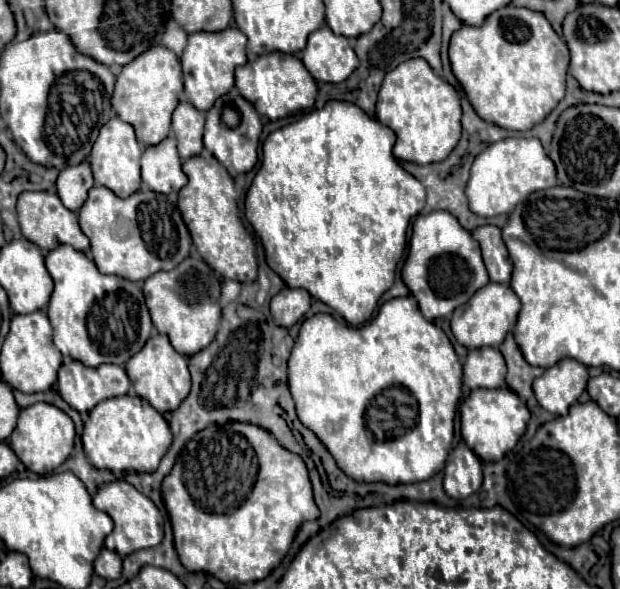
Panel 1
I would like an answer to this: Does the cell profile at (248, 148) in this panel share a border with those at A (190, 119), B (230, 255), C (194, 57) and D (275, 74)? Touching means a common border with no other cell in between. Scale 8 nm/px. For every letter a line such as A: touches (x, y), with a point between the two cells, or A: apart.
A: touches (203, 132)
B: touches (221, 164)
C: touches (219, 97)
D: touches (248, 102)

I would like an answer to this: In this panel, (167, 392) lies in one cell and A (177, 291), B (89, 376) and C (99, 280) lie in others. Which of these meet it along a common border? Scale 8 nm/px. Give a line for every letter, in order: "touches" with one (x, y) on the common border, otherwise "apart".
A: touches (172, 344)
B: touches (128, 377)
C: touches (139, 350)

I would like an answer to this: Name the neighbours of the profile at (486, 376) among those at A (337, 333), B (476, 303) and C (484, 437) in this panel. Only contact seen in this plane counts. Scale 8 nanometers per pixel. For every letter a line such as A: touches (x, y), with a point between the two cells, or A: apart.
A: touches (462, 374)
B: touches (483, 345)
C: touches (486, 388)

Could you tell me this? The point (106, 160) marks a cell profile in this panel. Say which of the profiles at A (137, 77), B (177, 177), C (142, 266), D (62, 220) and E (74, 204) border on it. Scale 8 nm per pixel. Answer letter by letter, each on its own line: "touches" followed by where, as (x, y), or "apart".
A: touches (132, 126)
B: touches (139, 166)
C: touches (115, 192)
D: apart
E: touches (91, 171)

